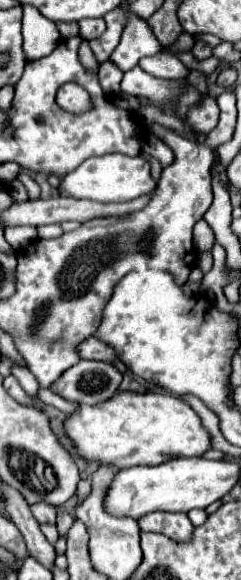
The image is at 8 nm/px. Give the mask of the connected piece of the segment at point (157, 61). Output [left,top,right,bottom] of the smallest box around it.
[140,52,188,80]

